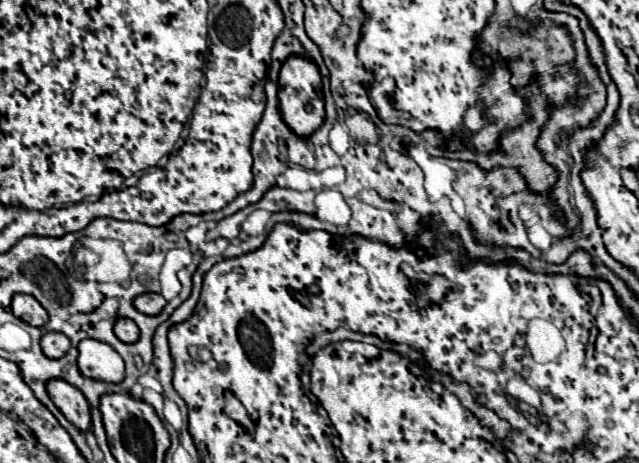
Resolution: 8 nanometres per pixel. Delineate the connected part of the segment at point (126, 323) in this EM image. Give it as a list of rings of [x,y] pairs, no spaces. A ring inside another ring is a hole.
[[[117,318],[115,320],[115,334],[123,342],[135,342],[139,338],[139,328],[131,318]]]

